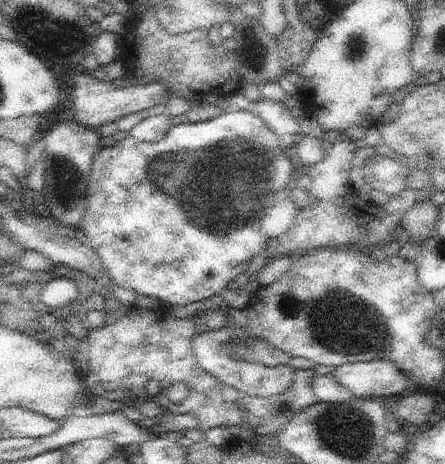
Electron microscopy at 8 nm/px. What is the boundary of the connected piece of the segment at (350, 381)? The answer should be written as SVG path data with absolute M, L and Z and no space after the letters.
M378 358L342 364L331 372L342 386L359 398L388 398L412 388L411 381L395 360Z

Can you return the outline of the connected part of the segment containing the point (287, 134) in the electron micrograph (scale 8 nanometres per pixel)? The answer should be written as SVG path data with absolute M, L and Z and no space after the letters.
M262 97L262 100L256 104L257 114L278 136L282 150L287 153L291 146L296 143L296 135L299 133L299 122L282 102L274 102L270 98Z

